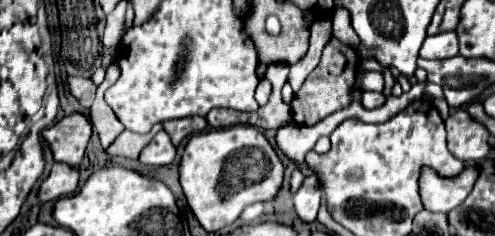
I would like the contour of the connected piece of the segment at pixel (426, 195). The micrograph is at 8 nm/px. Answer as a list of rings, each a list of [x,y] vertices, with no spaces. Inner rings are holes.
[[[466,166],[456,178],[440,178],[432,170],[424,168],[420,178],[420,194],[424,208],[430,212],[450,212],[466,200],[478,178],[478,168]]]

